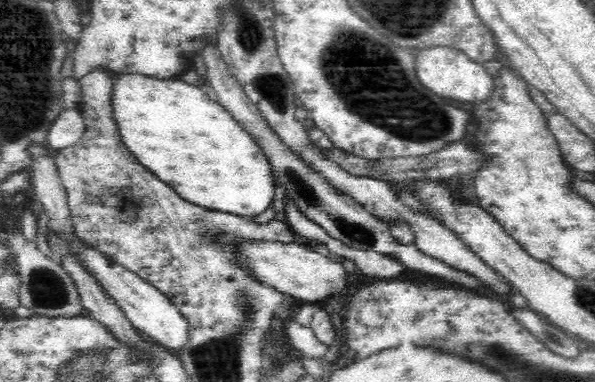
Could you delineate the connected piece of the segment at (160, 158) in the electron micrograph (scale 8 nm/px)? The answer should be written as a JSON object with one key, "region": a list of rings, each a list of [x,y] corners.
{"region":[[[140,76],[114,81],[111,105],[121,141],[140,164],[152,170],[180,197],[210,210],[246,217],[258,215],[272,206],[278,188],[270,161],[254,136],[216,102],[209,90],[184,81],[159,81]]]}

